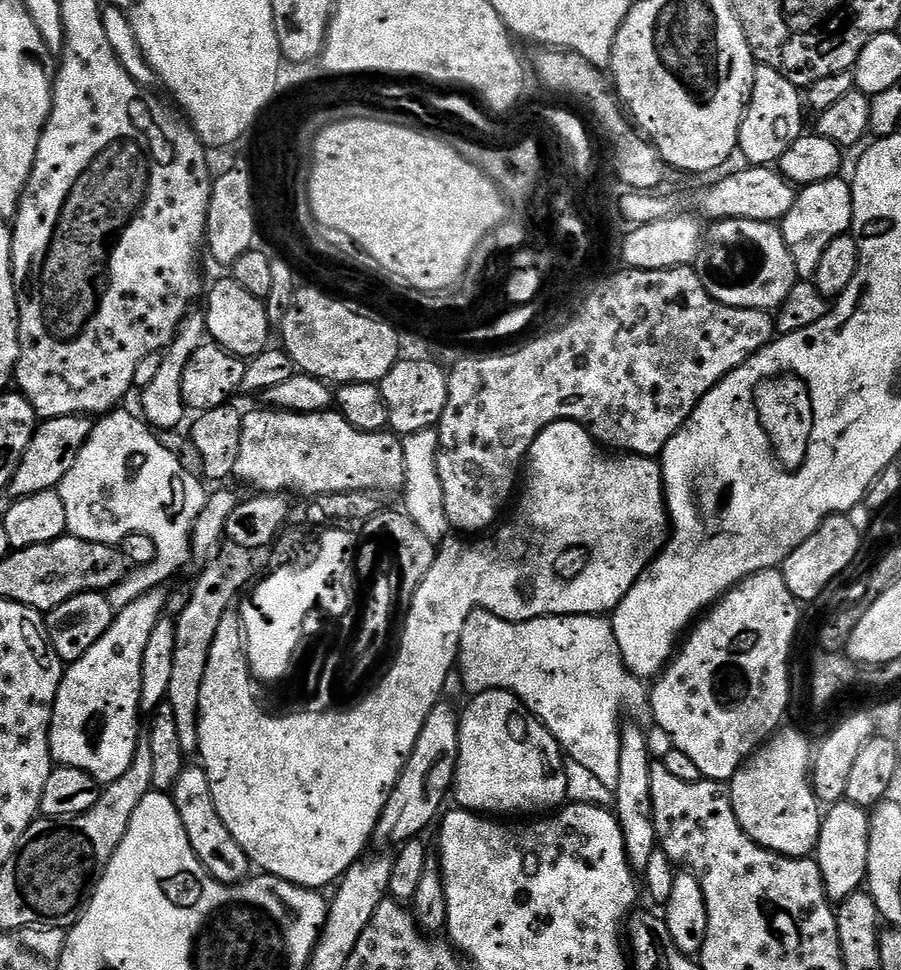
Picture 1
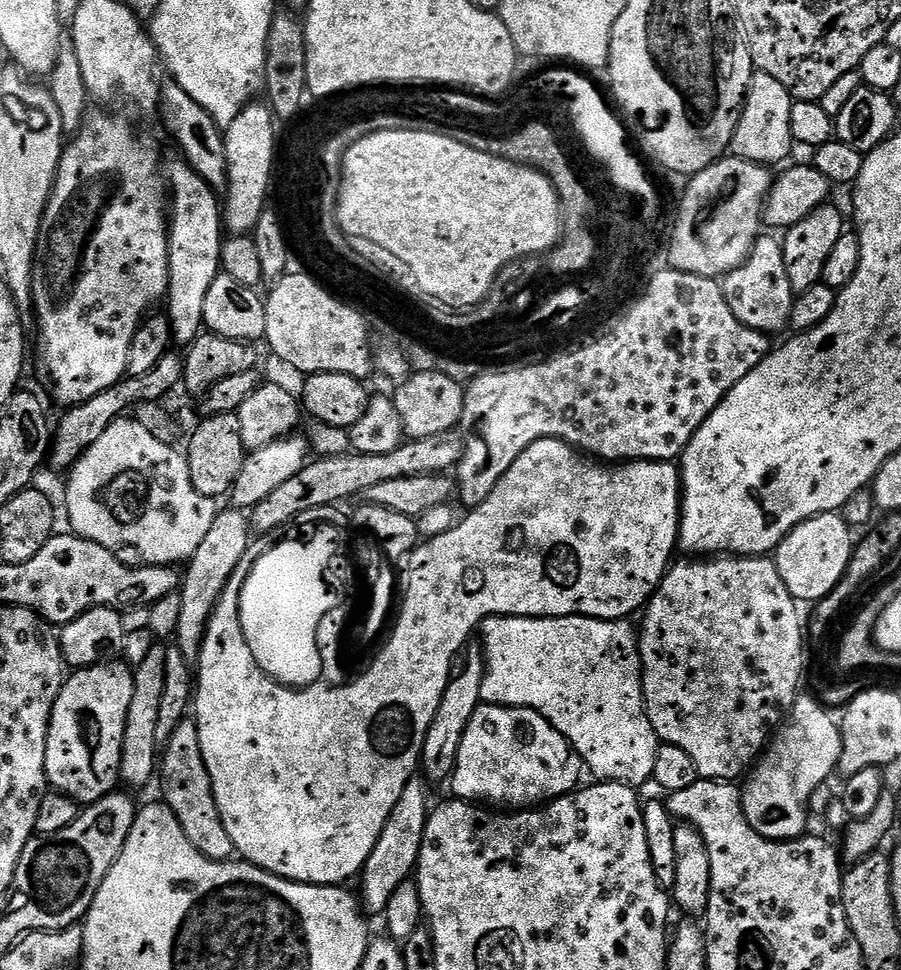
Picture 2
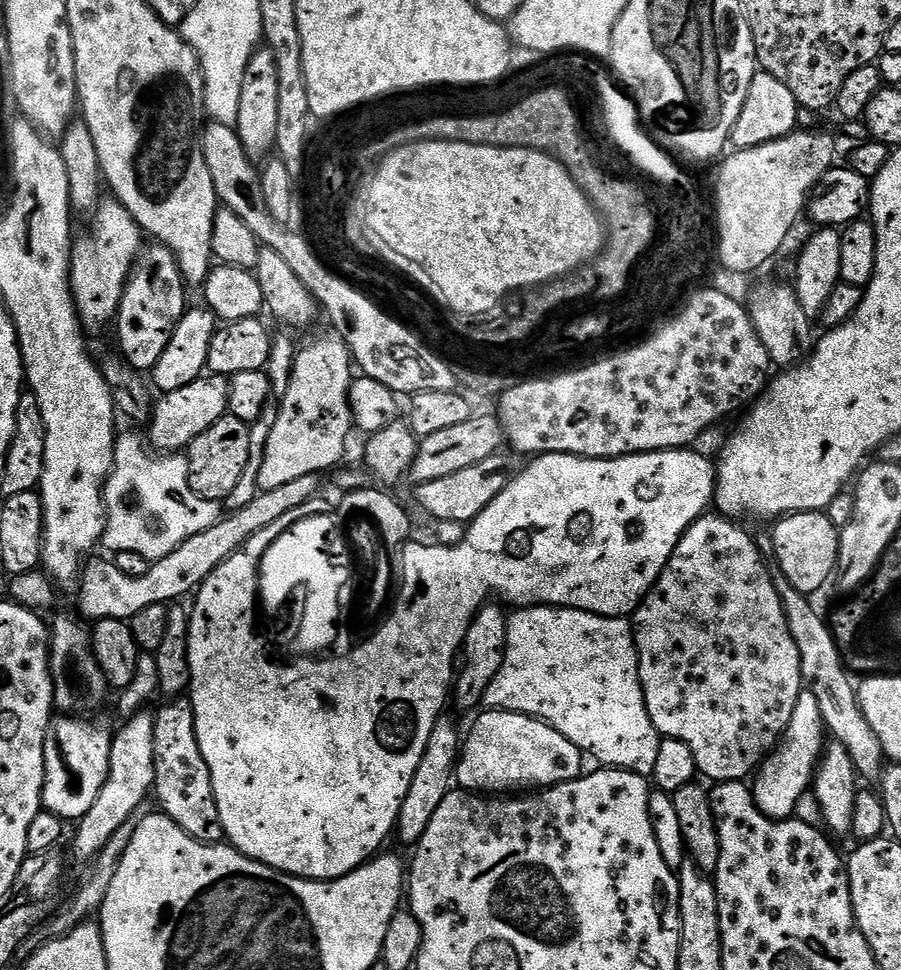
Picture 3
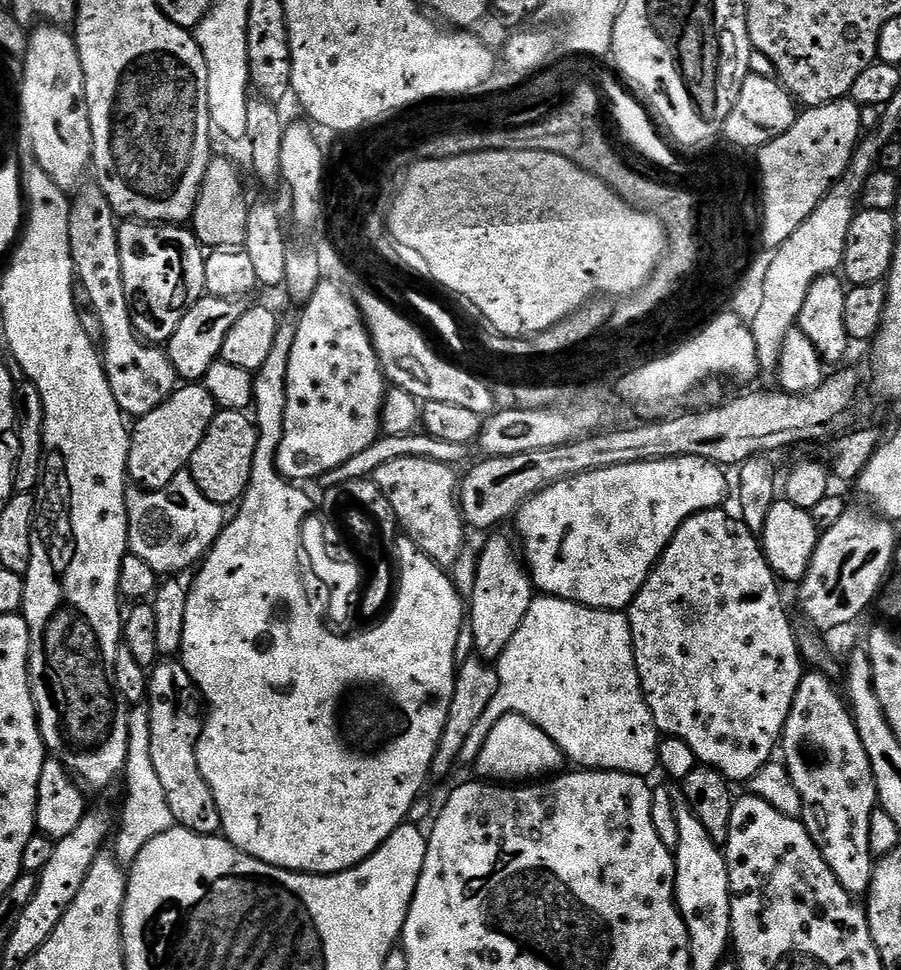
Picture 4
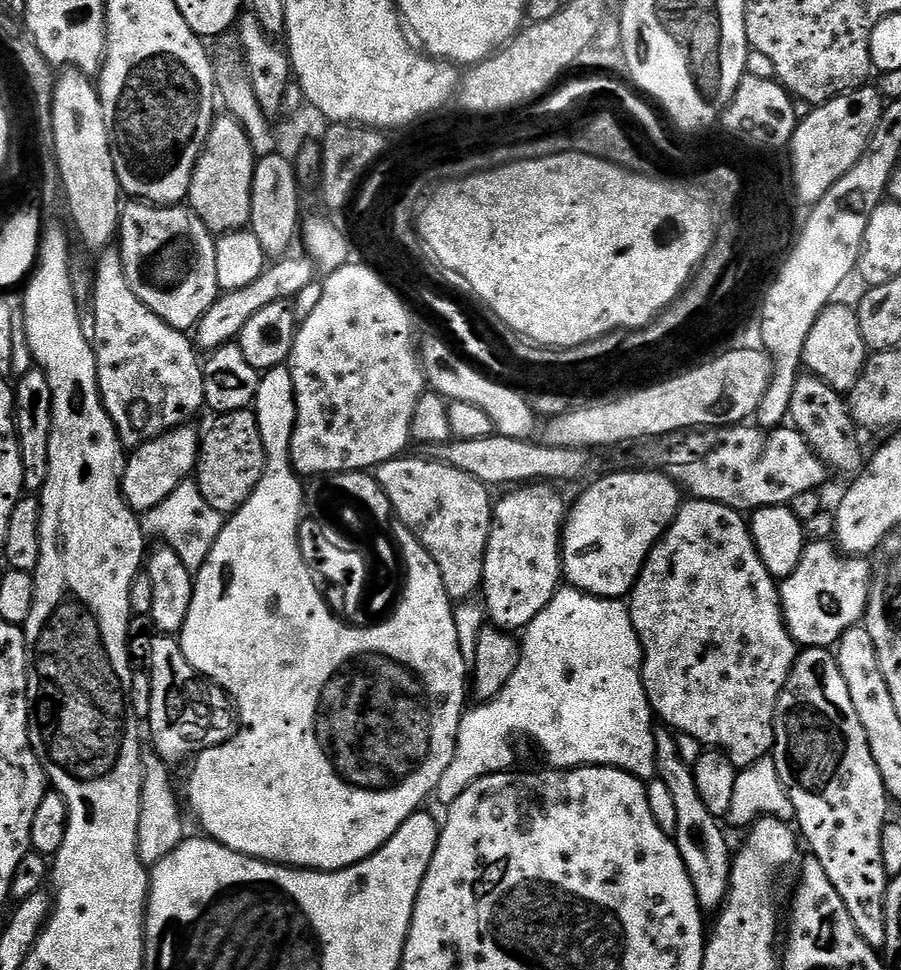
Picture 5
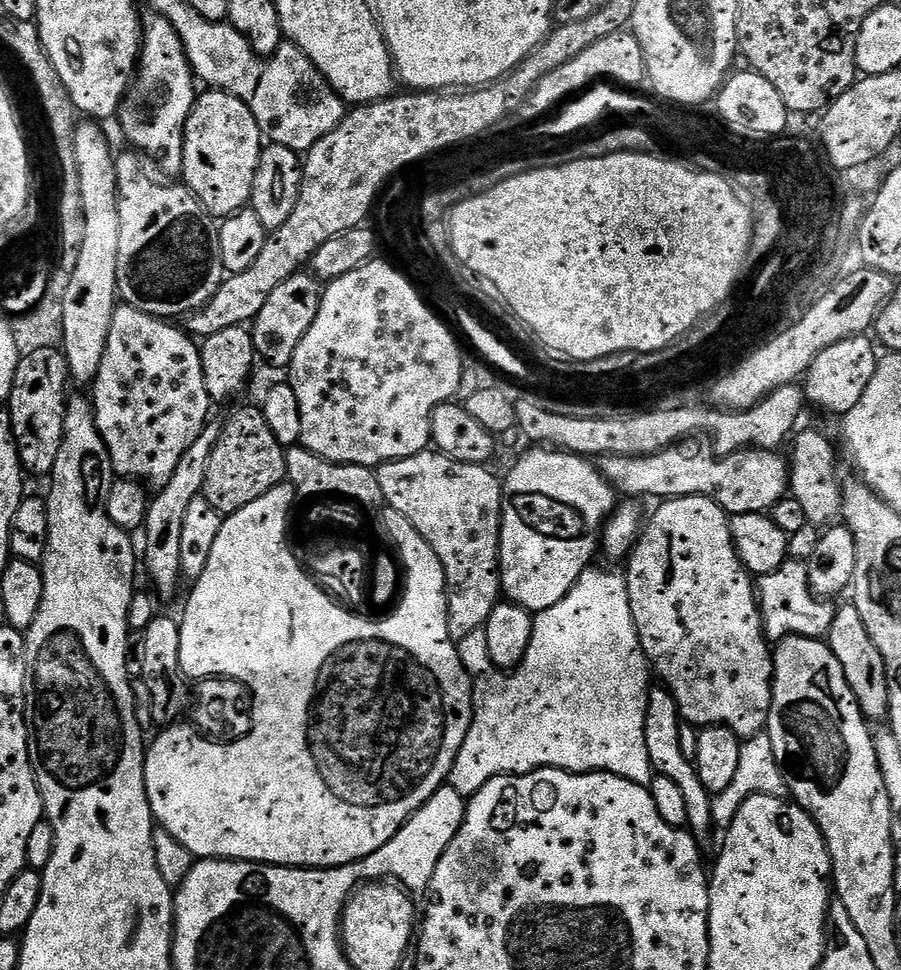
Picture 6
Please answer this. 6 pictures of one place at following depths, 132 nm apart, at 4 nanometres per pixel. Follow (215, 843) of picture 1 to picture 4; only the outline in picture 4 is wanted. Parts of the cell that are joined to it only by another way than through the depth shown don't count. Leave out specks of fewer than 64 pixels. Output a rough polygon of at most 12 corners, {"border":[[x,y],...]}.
{"border":[[175,659],[151,669],[150,759],[176,824],[221,831],[192,740],[196,702]]}

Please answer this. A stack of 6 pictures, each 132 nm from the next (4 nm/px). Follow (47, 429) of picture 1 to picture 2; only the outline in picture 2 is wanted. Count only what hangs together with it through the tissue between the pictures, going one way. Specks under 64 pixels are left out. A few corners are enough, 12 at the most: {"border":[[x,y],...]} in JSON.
{"border":[[170,350],[146,374],[69,407],[50,440],[50,464],[71,469],[113,420],[163,401],[184,379]]}

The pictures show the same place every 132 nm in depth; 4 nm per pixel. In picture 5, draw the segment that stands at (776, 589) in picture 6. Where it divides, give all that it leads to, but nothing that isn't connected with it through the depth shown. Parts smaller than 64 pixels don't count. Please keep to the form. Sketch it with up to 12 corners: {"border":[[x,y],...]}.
{"border":[[809,543],[778,584],[801,649],[831,649],[864,619],[867,559]]}

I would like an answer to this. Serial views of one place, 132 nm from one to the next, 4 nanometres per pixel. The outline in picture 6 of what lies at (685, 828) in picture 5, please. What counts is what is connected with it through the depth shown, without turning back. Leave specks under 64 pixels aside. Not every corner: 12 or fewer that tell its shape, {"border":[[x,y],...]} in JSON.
{"border":[[667,688],[647,693],[646,750],[653,773],[686,798],[687,827],[714,827],[713,797],[682,758],[682,721]]}

